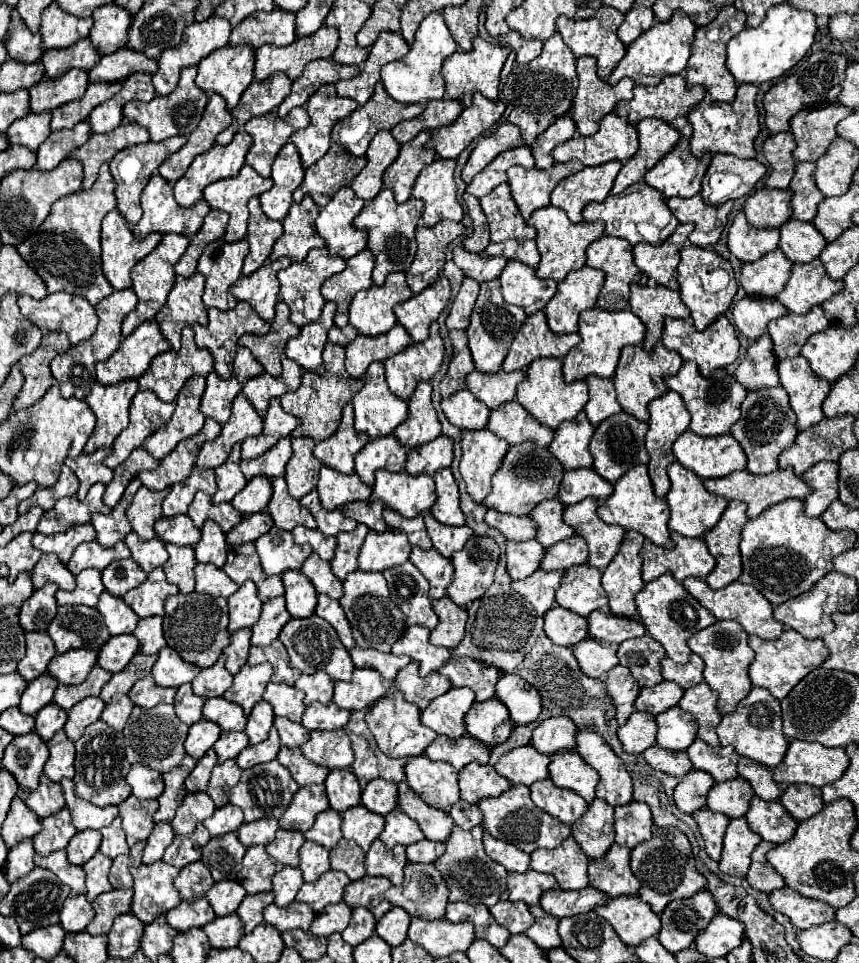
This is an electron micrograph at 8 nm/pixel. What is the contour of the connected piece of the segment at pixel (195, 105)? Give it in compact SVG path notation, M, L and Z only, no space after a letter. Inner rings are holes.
M191 66L191 68L185 68L181 72L181 80L177 84L177 88L169 94L169 96L159 96L159 98L153 98L151 102L127 102L123 106L123 122L137 122L139 126L147 128L149 136L151 136L151 142L159 142L159 140L165 140L165 138L171 138L171 136L189 136L195 126L199 124L201 120L201 114L203 114L203 108L205 104L209 102L207 94L201 92L201 88L195 86L195 74L197 74L197 68Z

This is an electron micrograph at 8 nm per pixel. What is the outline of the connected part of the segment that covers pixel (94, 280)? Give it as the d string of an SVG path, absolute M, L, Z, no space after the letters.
M105 162L99 170L99 178L89 192L75 192L75 196L61 198L53 208L41 228L17 246L21 258L43 278L47 292L57 290L77 294L97 306L101 298L113 292L109 280L101 270L101 220L115 208L115 180Z

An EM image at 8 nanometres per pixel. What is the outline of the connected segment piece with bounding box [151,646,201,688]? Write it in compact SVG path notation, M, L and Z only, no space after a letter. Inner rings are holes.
M165 646L159 652L157 662L153 664L151 676L153 676L155 684L159 684L159 686L173 686L173 688L177 688L177 686L181 686L185 682L191 682L199 672L201 672L199 666L183 662L175 650Z

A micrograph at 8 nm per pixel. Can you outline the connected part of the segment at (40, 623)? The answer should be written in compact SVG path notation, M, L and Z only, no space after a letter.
M45 584L41 590L35 590L35 594L21 606L19 620L25 632L47 630L47 626L57 614L55 592L57 592L55 584Z

